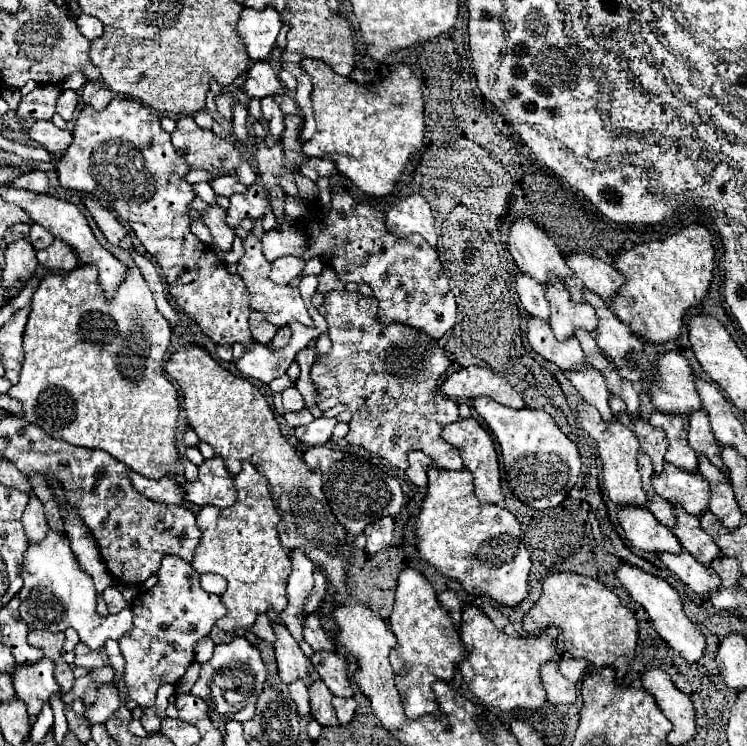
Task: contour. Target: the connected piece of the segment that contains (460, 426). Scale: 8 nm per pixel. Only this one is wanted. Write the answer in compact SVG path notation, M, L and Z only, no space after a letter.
M475 418L453 422L453 424L449 424L449 426L443 428L441 438L445 442L453 444L459 450L459 454L463 458L463 466L475 478L475 496L479 498L479 502L485 502L485 504L501 504L505 500L505 494L501 492L501 474L499 474L497 452L495 452L495 446L493 446L491 436L481 428L481 424Z

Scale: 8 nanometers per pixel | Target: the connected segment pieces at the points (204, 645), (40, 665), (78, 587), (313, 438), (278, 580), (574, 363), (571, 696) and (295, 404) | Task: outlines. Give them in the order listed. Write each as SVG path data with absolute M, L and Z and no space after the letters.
M205 636L205 640L199 640L199 644L197 644L195 660L197 660L199 664L207 662L207 660L213 656L213 648L215 648L215 642L211 640L211 636Z
M43 658L35 664L15 664L11 680L15 684L15 694L25 702L29 714L39 714L43 704L49 702L49 694L57 692L59 686L53 678L51 660Z
M47 530L45 538L41 542L29 542L27 552L23 556L23 588L17 594L21 600L19 612L29 626L29 630L43 628L49 632L63 632L67 628L73 628L77 632L81 642L85 642L91 648L101 648L105 640L113 638L119 640L127 630L133 626L133 612L131 608L125 608L121 614L109 614L99 616L95 612L95 588L87 572L79 568L79 562L75 560L75 554L71 552L67 544L67 536L57 530Z
M317 418L307 426L299 426L295 428L295 436L305 442L307 446L317 446L317 444L325 444L331 438L331 432L337 424L337 418Z
M243 462L243 470L235 476L235 490L237 490L237 504L231 508L213 508L213 506L203 506L201 512L197 514L197 526L201 528L201 540L199 546L195 548L193 556L193 566L197 572L215 572L221 574L227 580L227 592L221 596L227 614L217 620L217 626L225 632L231 632L235 628L247 628L255 622L259 612L267 612L273 608L277 614L281 614L287 606L287 576L291 574L291 560L285 548L281 548L279 534L277 534L277 522L279 522L279 512L271 500L269 484L267 480L247 462Z
M529 316L525 326L527 326L527 340L531 348L545 360L557 364L561 370L581 368L583 364L587 364L577 338L571 336L563 342L555 340L549 324L545 320L537 320L535 316Z
M545 662L541 666L541 682L547 690L547 700L551 704L573 704L577 700L575 686L559 672L557 662Z
M291 386L283 392L283 406L285 406L287 412L299 412L299 410L305 408L303 396L299 394L299 390L295 386Z

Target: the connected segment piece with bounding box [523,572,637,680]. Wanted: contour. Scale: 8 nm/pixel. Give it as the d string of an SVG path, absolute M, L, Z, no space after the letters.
M557 572L545 578L541 598L523 618L523 630L527 634L539 634L547 626L557 626L563 630L565 650L571 652L573 658L585 658L597 668L615 666L620 680L635 656L637 620L633 612L627 610L621 600L599 580L575 572Z

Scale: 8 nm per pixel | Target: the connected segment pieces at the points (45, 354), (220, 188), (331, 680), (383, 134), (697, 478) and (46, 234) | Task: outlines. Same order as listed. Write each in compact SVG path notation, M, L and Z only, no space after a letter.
M83 264L71 272L49 272L39 282L31 308L23 334L25 360L21 380L9 390L9 396L23 404L23 418L53 438L63 438L75 446L105 450L147 478L183 474L175 442L179 418L177 390L163 370L171 326L155 308L153 294L139 268L127 268L125 280L111 300L103 298L95 264Z
M217 176L211 182L211 188L215 190L215 194L223 194L223 196L231 196L235 192L247 192L245 184L239 184L239 180L235 180L233 176Z
M315 652L311 662L333 696L353 696L347 660L343 656L339 656L337 652Z
M303 58L299 66L313 82L311 102L317 122L315 136L301 148L303 154L331 160L365 194L389 194L411 156L423 146L425 124L419 80L405 64L397 64L377 84L359 84L339 76L325 62L313 58Z
M665 464L661 474L653 474L651 486L671 504L683 506L689 514L701 516L709 504L709 484L699 472L687 472Z
M33 224L33 226L31 226L31 232L29 232L29 242L33 244L35 250L41 250L41 248L47 248L47 246L53 242L53 236L51 236L51 232L45 230L43 226Z

